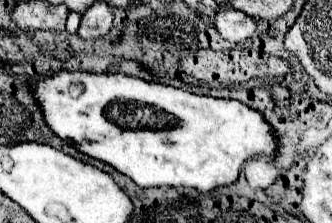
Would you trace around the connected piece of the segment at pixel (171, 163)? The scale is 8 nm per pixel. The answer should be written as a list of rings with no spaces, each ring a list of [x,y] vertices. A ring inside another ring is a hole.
[[[58,71],[54,75],[38,75],[36,79],[28,81],[28,87],[30,87],[30,93],[32,97],[36,99],[42,115],[44,115],[44,123],[48,123],[48,127],[62,139],[62,141],[68,141],[72,143],[80,153],[92,157],[92,159],[98,159],[98,161],[104,161],[108,165],[112,165],[116,171],[120,171],[122,175],[130,177],[138,187],[194,187],[198,191],[212,191],[216,187],[222,187],[222,185],[232,185],[236,179],[238,179],[238,173],[240,173],[240,167],[244,161],[248,161],[250,157],[254,155],[268,155],[268,157],[274,157],[276,155],[276,135],[274,135],[274,129],[266,123],[266,119],[250,109],[248,105],[240,103],[240,101],[234,101],[234,99],[216,99],[216,97],[202,97],[202,95],[194,95],[190,91],[184,91],[184,89],[176,89],[176,87],[170,87],[170,85],[164,85],[164,83],[148,83],[140,77],[130,77],[130,75],[122,75],[122,73],[88,73],[88,71]],[[138,105],[146,105],[150,107],[152,111],[164,111],[170,119],[168,119],[168,125],[164,129],[136,129],[134,125],[134,111]]]

